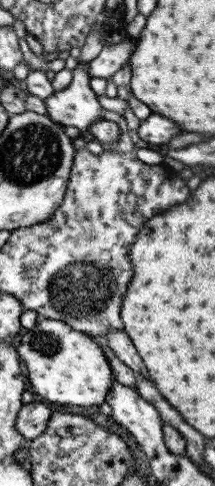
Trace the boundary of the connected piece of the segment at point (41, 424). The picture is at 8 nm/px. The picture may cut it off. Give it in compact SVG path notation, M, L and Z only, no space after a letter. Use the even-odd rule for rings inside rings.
M32 401L24 404L17 415L16 430L29 442L46 430L51 412L46 404Z

